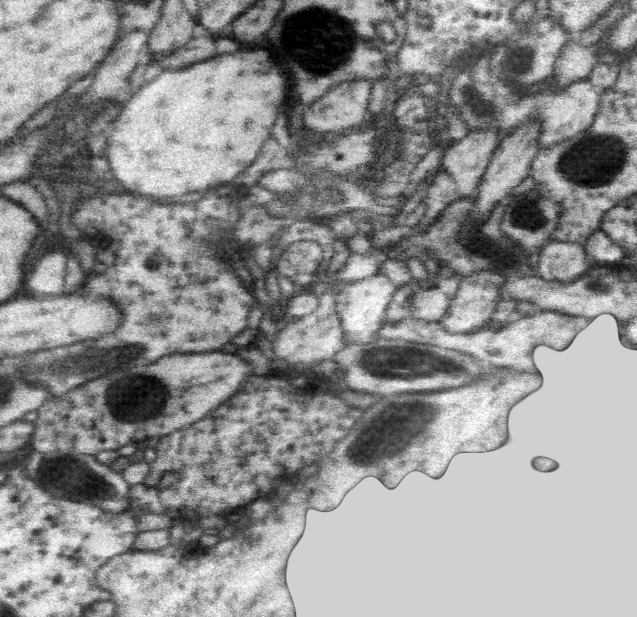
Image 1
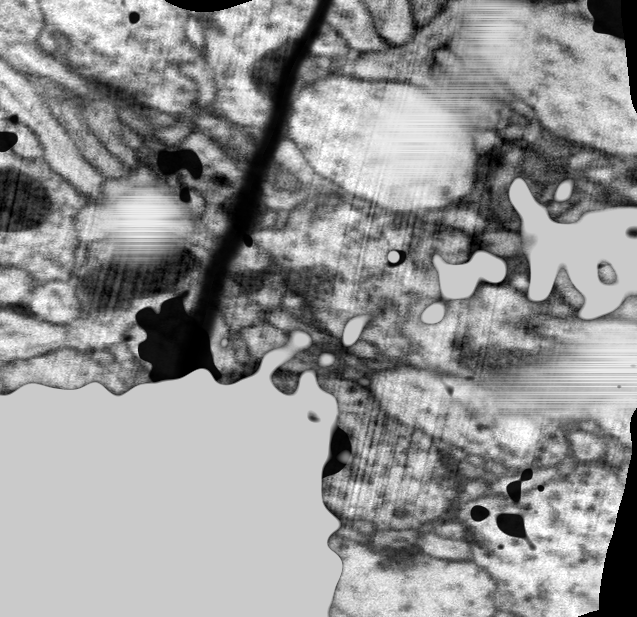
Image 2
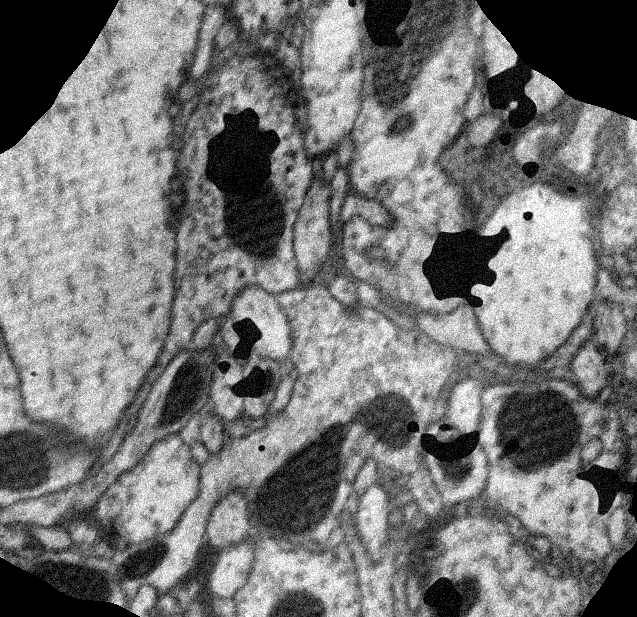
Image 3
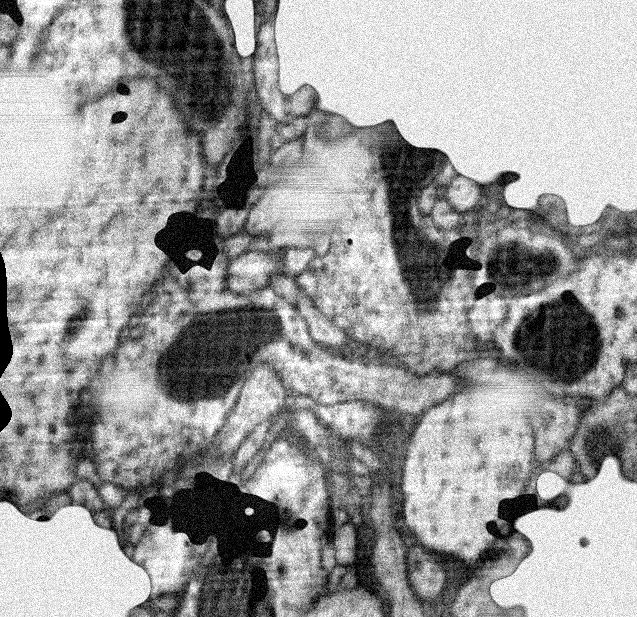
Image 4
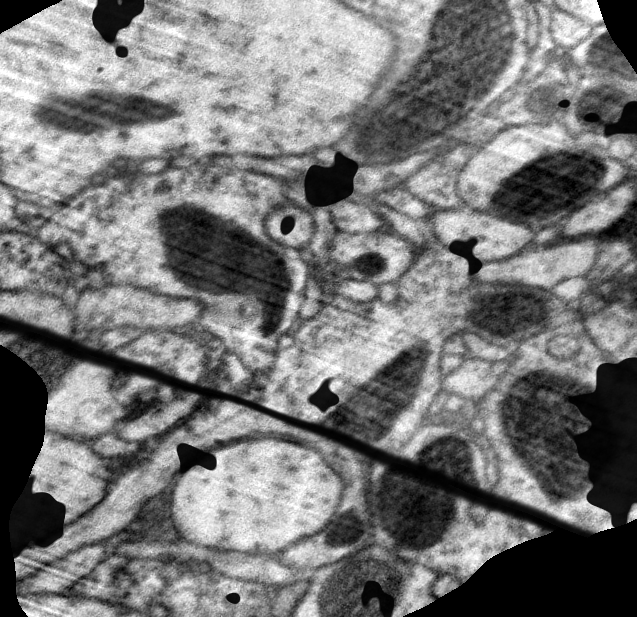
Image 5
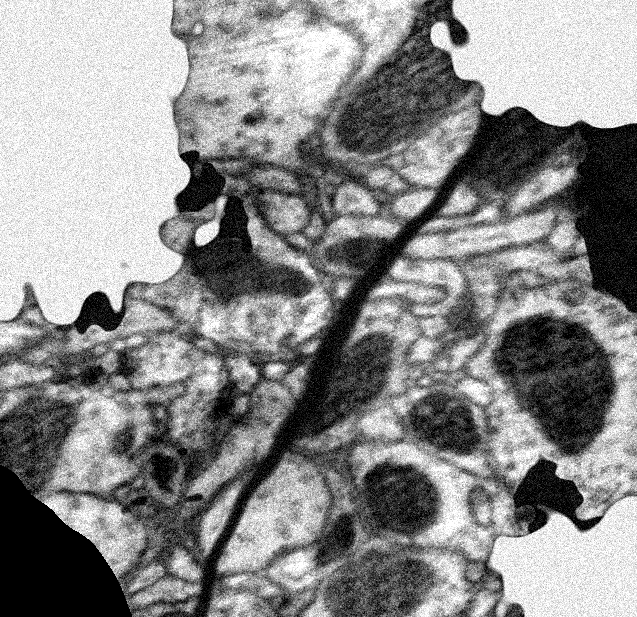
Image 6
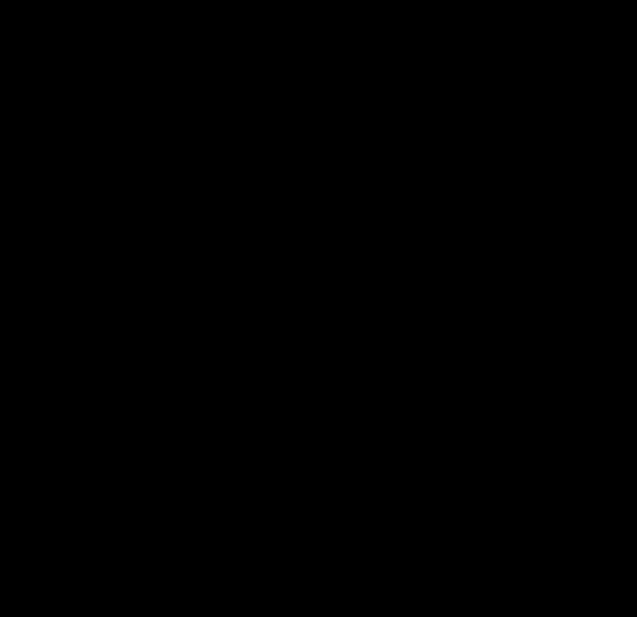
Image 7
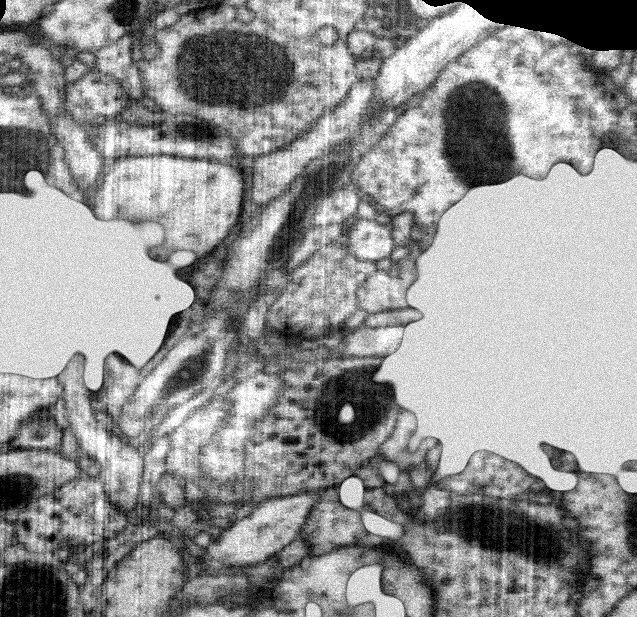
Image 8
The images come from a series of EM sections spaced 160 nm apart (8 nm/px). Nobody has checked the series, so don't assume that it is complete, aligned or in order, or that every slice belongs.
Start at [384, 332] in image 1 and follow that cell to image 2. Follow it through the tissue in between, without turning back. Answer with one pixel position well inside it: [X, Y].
[66, 382]

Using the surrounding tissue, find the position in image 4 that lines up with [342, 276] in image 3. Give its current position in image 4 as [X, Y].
[321, 349]

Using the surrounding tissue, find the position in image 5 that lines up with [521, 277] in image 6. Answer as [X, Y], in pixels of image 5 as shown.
[530, 319]

